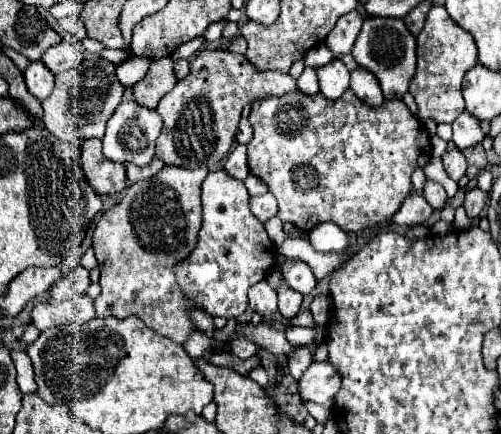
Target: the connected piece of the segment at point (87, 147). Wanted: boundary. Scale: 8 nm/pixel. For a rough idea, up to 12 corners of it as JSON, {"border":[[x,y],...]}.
{"border":[[101,139],[81,145],[79,165],[99,195],[127,187],[125,165],[101,153]]}

